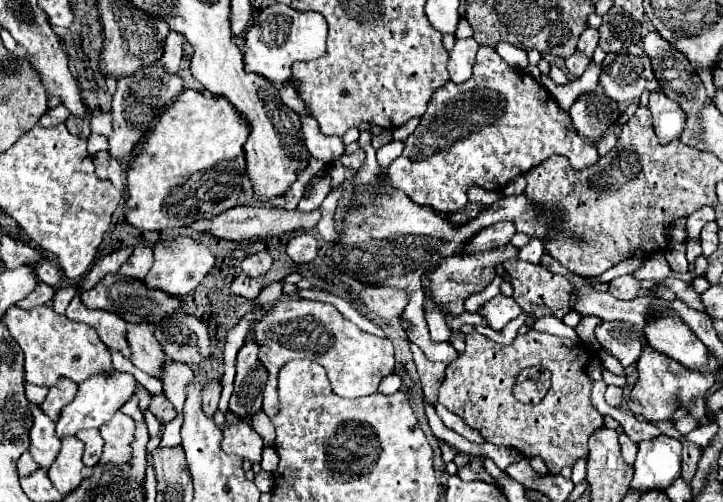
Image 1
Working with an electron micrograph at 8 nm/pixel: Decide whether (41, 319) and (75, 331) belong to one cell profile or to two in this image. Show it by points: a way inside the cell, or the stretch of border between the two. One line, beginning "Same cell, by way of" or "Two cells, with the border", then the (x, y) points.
Same cell, by way of (57, 326)

